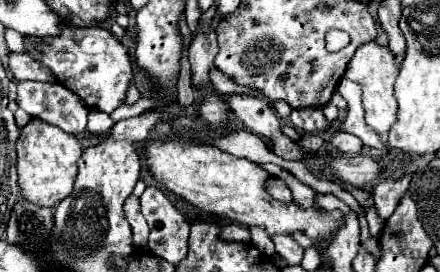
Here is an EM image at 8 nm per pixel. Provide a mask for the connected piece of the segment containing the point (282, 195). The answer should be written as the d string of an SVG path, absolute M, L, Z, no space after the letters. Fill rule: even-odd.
M274 179L270 185L268 185L272 197L278 197L280 201L292 201L292 193L290 189L286 187L286 183L282 179Z

